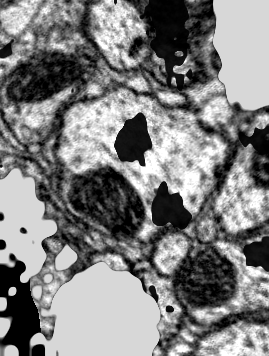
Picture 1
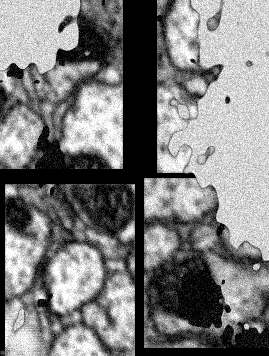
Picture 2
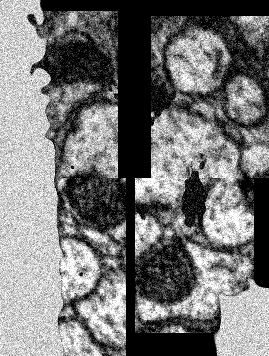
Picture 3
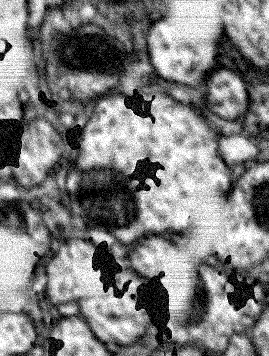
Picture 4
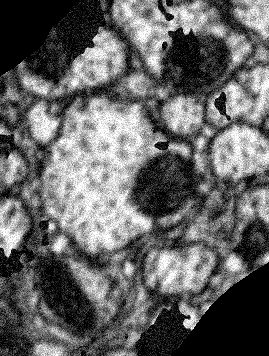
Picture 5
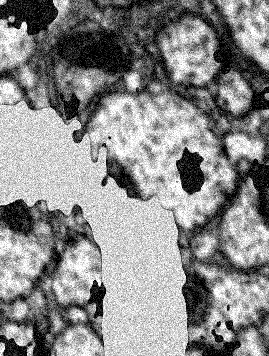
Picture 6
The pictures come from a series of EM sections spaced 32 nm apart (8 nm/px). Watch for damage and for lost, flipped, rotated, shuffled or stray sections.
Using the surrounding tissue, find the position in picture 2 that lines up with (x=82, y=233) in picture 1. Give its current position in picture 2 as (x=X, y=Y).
(x=67, y=220)

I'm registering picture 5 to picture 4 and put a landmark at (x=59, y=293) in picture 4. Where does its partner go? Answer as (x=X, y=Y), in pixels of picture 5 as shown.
(x=268, y=148)

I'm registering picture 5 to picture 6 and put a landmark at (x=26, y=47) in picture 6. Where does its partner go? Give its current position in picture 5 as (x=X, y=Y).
(x=109, y=355)

